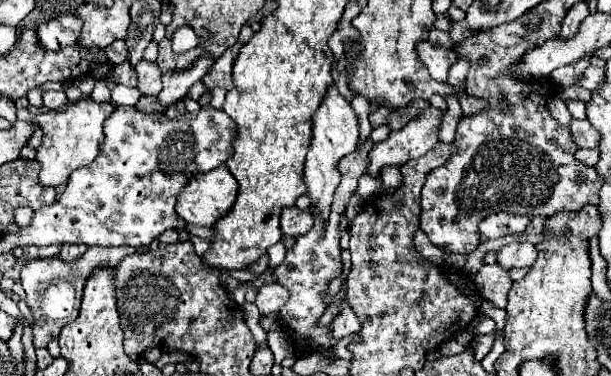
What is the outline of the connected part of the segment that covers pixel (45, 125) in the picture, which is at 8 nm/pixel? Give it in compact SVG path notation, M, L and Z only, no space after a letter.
M80 99L78 103L68 105L66 111L33 114L27 109L17 109L18 120L34 122L44 131L42 147L36 151L36 161L42 165L40 169L42 187L56 189L64 185L74 169L88 165L94 157L100 155L100 147L104 143L102 125L112 115L112 111L114 111L112 103L94 103L92 99Z

